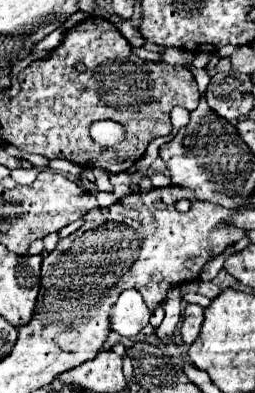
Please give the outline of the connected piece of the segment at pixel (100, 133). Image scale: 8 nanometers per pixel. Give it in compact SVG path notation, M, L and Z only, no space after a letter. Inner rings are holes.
M98 120L91 125L90 135L102 146L114 146L124 138L124 128L112 120Z

